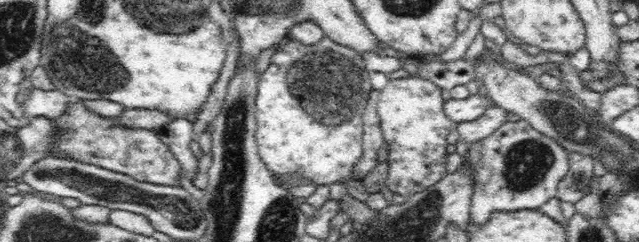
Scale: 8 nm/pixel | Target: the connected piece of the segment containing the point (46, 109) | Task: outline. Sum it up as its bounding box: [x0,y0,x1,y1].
[22,88,71,121]

